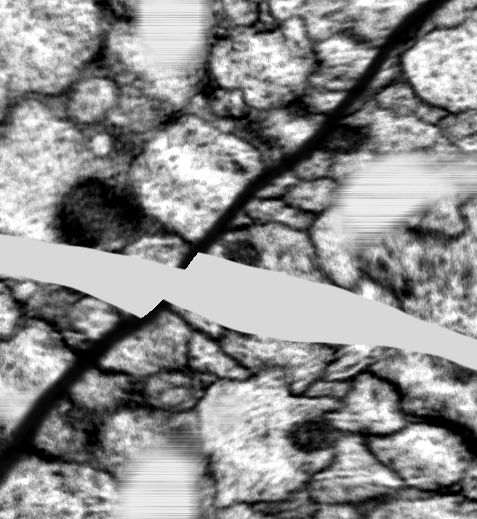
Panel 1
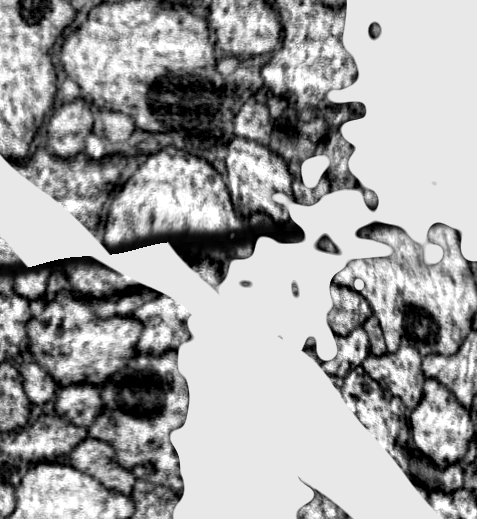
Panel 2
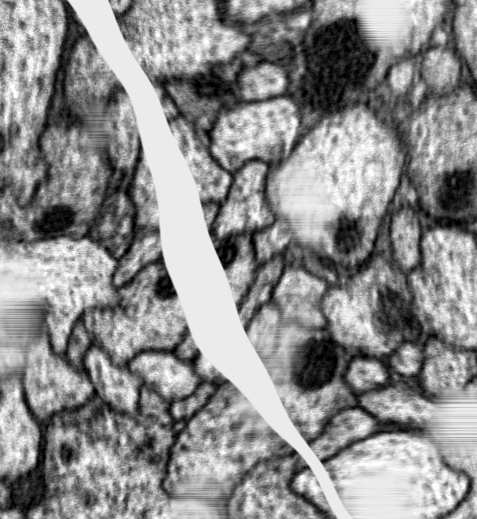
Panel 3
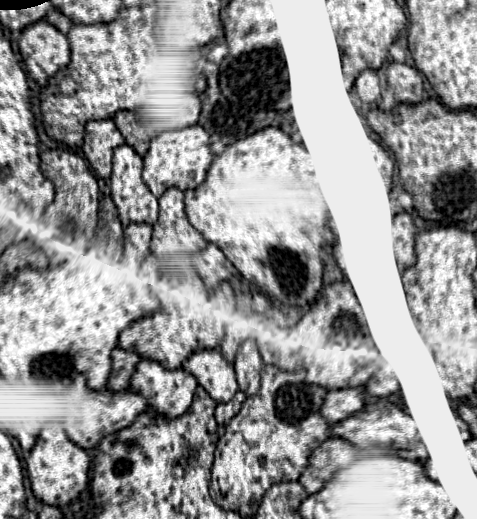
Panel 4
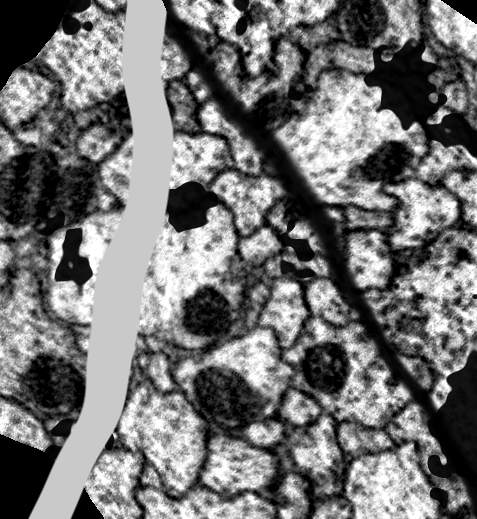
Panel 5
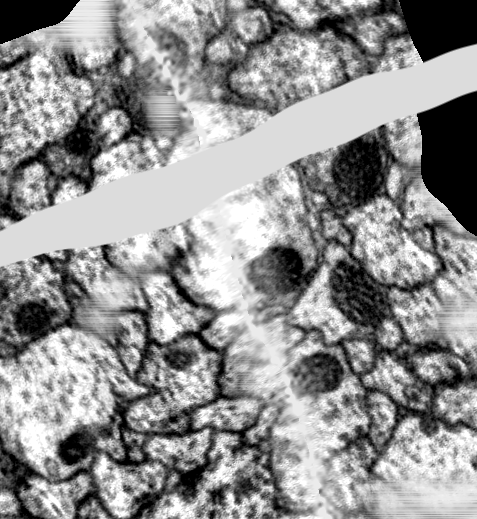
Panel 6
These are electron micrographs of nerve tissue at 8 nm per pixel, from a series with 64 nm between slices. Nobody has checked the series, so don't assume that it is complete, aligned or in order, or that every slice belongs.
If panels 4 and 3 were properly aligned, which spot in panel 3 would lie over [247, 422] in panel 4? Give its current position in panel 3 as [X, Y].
[221, 406]

